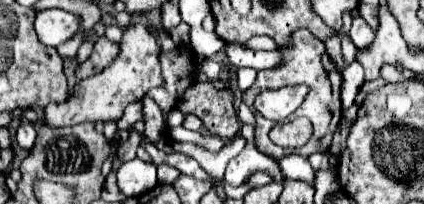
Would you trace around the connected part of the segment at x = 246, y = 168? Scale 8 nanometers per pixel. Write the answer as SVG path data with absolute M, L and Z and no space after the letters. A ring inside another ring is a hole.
M242 125L241 128L240 133L242 133L242 137L246 139L246 147L242 149L242 153L240 153L238 157L234 157L234 159L228 163L226 175L224 175L226 183L238 187L238 185L244 183L244 179L246 179L248 175L252 175L252 173L256 173L256 171L266 171L266 169L272 171L274 181L282 183L284 179L282 179L282 173L280 173L278 165L276 165L268 155L260 153L260 151L256 149L256 145L254 145L254 127Z

